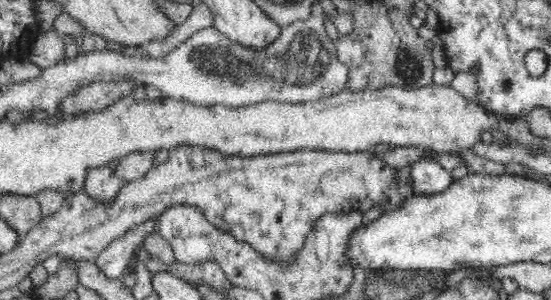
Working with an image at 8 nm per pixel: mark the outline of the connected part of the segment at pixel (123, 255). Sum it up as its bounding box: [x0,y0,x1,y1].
[93,216,157,279]

